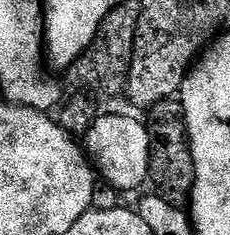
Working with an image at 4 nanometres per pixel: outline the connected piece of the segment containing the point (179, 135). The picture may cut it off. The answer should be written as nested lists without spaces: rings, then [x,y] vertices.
[[[166,98],[161,104],[150,107],[146,114],[145,125],[151,145],[147,173],[150,189],[161,200],[165,200],[165,204],[186,207],[190,203],[195,183],[195,161],[191,155],[191,141],[187,135],[183,103],[175,98]]]

